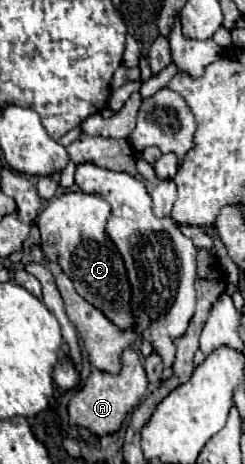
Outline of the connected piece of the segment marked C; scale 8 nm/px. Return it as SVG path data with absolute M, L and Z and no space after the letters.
M64 192L48 202L38 216L38 228L42 234L42 252L50 262L58 262L62 272L74 280L76 292L86 298L120 328L130 328L134 316L130 316L130 288L126 282L126 270L118 250L106 236L106 218L110 204L86 192Z

